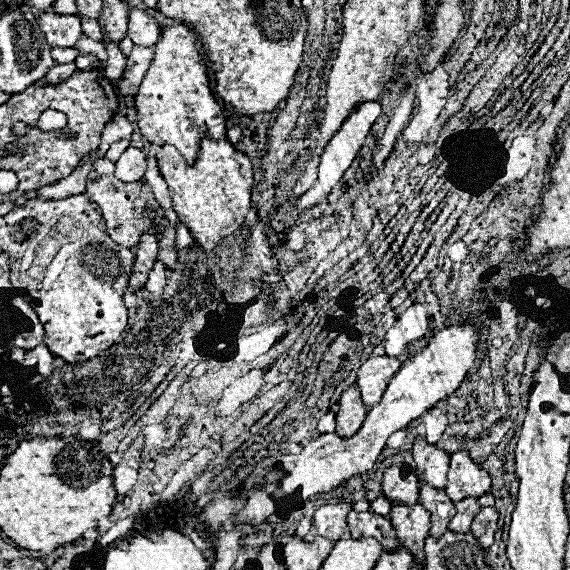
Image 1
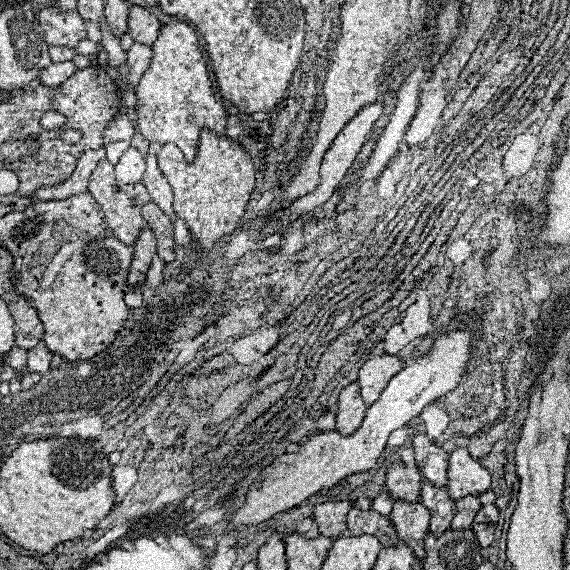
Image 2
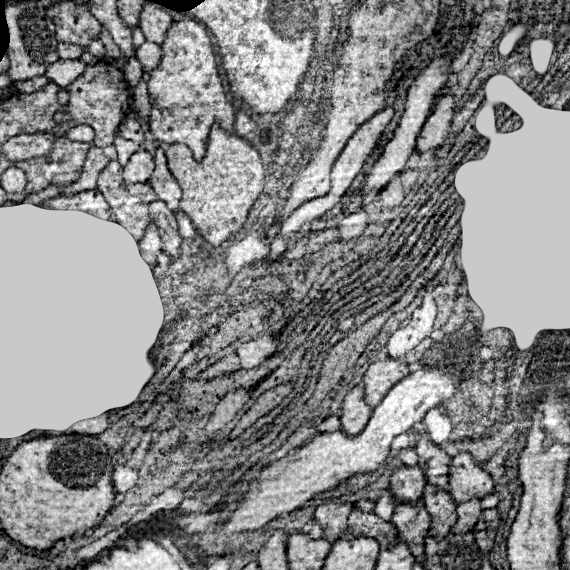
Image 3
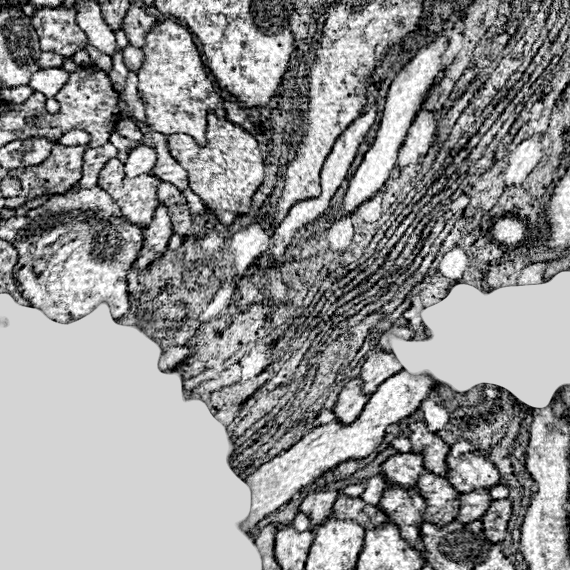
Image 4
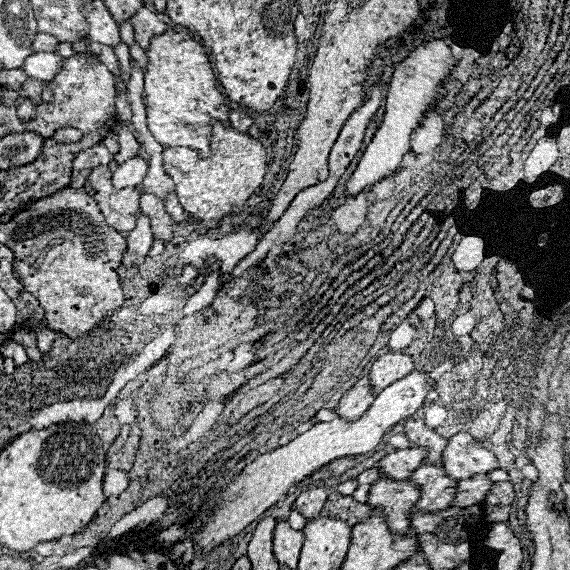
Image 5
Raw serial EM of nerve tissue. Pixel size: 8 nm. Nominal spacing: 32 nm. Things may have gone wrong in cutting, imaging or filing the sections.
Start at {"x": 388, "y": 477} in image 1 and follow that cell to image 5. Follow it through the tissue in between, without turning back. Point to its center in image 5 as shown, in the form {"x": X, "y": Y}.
{"x": 397, "y": 465}

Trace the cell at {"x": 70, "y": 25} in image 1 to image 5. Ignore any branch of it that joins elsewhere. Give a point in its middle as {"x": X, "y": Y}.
{"x": 59, "y": 14}

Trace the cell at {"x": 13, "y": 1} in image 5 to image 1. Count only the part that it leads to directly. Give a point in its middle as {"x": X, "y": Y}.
{"x": 26, "y": 59}

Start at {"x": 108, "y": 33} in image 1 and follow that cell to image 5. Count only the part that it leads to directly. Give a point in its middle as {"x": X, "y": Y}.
{"x": 119, "y": 2}

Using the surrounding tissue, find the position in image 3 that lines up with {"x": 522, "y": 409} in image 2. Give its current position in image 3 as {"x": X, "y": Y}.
{"x": 525, "y": 417}

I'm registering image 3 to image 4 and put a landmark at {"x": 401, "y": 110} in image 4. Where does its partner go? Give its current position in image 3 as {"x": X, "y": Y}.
{"x": 419, "y": 109}

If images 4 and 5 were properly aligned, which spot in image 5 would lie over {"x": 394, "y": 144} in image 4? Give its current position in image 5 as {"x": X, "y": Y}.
{"x": 403, "y": 128}

